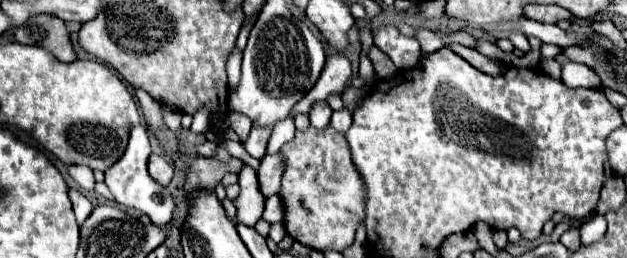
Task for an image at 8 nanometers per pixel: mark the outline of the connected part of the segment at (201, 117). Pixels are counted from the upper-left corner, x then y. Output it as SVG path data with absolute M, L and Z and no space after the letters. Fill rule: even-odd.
M201 108L201 110L193 116L191 130L199 134L199 132L207 132L207 130L209 130L209 126L211 126L211 114L209 114L205 108Z

